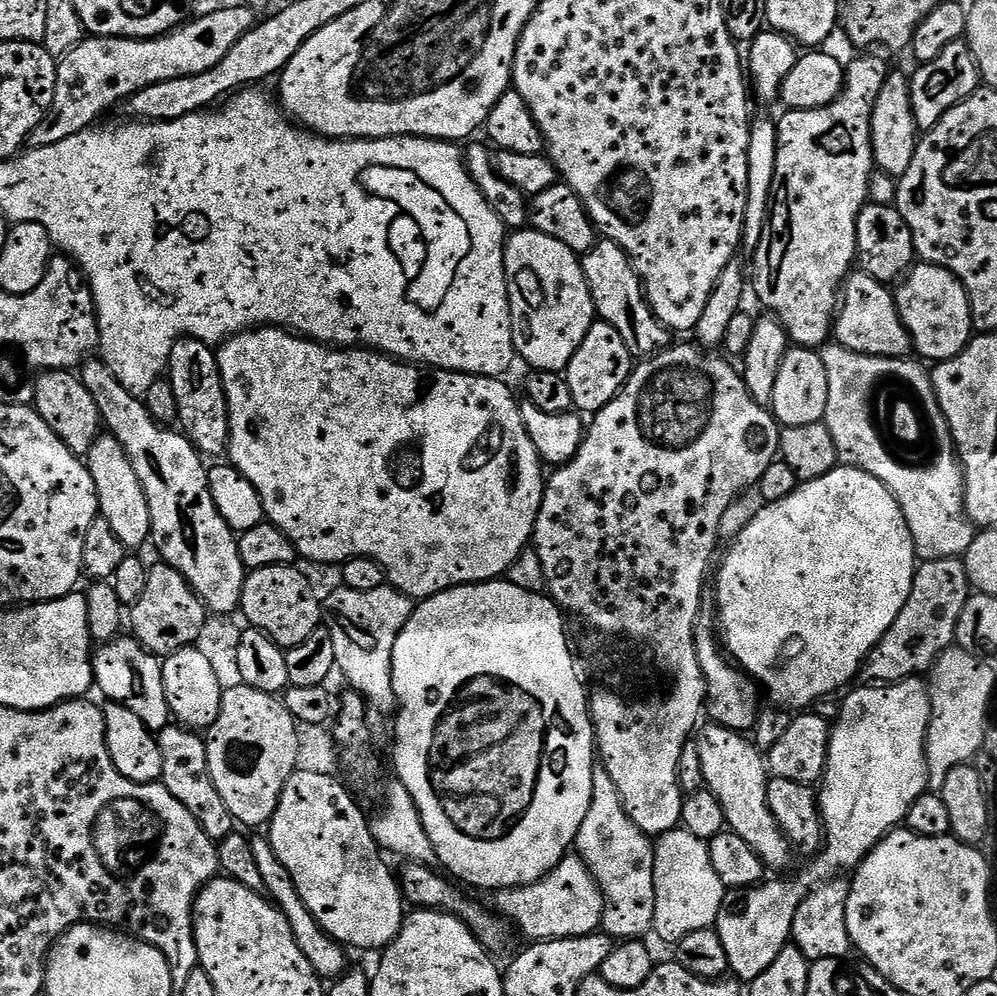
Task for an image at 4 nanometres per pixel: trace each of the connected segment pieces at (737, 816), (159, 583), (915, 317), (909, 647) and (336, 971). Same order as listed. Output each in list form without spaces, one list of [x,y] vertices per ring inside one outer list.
[[[711,722],[699,729],[698,743],[704,782],[722,802],[725,825],[756,851],[765,869],[786,867],[794,849],[768,808],[770,769],[760,749],[747,735]]]
[[[159,562],[149,567],[146,590],[142,592],[142,598],[131,605],[130,632],[146,651],[163,658],[183,648],[193,647],[209,617],[208,609],[186,578],[182,578],[182,574],[178,574],[178,570],[170,565]]]
[[[917,263],[895,289],[894,295],[898,314],[912,335],[913,349],[917,353],[920,351],[925,361],[939,362],[954,358],[972,339],[974,329],[968,292],[947,268]]]
[[[942,558],[941,560],[923,561],[916,569],[916,581],[910,590],[910,598],[906,602],[906,606],[902,606],[902,614],[898,614],[894,626],[890,626],[890,630],[886,630],[886,634],[878,642],[876,649],[864,661],[863,679],[868,679],[865,681],[872,686],[887,686],[913,679],[917,674],[927,673],[935,664],[936,659],[945,650],[956,644],[958,618],[962,618],[962,606],[966,606],[969,595],[970,585],[963,559]]]
[[[256,835],[251,837],[251,842],[254,850],[254,862],[258,862],[258,871],[262,874],[264,892],[270,897],[271,903],[279,908],[280,913],[286,918],[286,922],[290,922],[290,930],[294,934],[302,954],[306,954],[310,966],[314,966],[314,970],[322,978],[335,978],[344,975],[346,971],[345,949],[337,944],[310,914],[306,902],[302,902],[302,898],[290,878],[290,870],[286,870],[286,866],[282,866],[282,862],[278,858],[278,854],[274,854],[272,841],[268,839],[267,835]]]

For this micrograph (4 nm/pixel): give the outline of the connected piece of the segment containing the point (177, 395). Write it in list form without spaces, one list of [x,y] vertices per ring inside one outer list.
[[[187,338],[177,340],[176,345],[170,350],[166,379],[174,390],[176,420],[178,424],[181,424],[179,427],[183,435],[187,436],[197,452],[205,457],[223,457],[228,451],[230,418],[228,417],[226,390],[213,345]]]

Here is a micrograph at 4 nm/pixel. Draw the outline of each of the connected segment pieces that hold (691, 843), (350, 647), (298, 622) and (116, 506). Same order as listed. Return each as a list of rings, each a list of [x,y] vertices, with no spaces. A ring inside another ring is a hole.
[[[682,826],[659,837],[654,844],[654,936],[669,946],[679,944],[686,934],[715,925],[724,905],[726,889],[710,862],[707,843]]]
[[[391,586],[378,590],[337,588],[337,592],[326,600],[326,612],[332,615],[330,631],[339,675],[344,675],[352,683],[349,684],[351,689],[360,693],[373,709],[381,708],[391,713],[397,707],[396,691],[392,685],[394,642],[398,642],[398,634],[412,616],[414,601]]]
[[[279,564],[273,568],[253,568],[244,582],[242,611],[253,629],[265,632],[275,644],[287,650],[306,642],[321,627],[322,600],[312,593],[299,567]]]
[[[110,434],[100,435],[88,451],[86,463],[94,478],[100,516],[106,522],[110,522],[114,534],[118,534],[118,542],[122,542],[128,550],[139,550],[147,545],[152,535],[150,506],[146,490],[142,490],[142,482],[138,482],[138,474],[134,474],[134,466],[122,442],[118,442],[118,438]]]

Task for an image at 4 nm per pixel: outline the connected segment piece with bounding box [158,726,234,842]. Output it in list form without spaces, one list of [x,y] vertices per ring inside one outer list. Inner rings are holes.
[[[169,726],[158,734],[160,753],[162,754],[162,783],[190,814],[202,826],[202,830],[214,842],[225,840],[233,835],[234,821],[226,802],[222,802],[222,794],[214,786],[208,776],[208,745],[203,735],[183,726]]]

